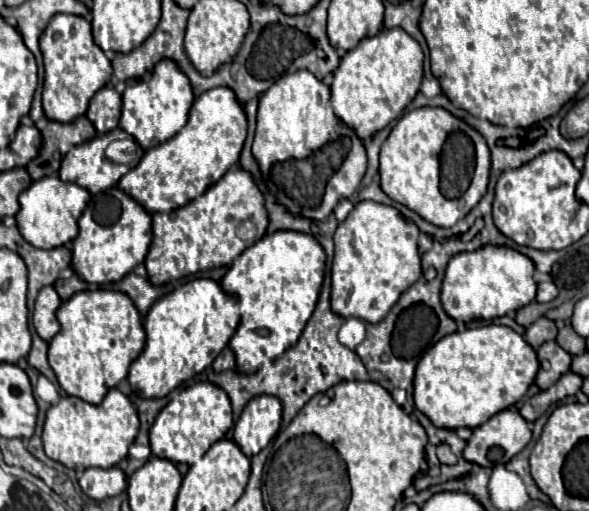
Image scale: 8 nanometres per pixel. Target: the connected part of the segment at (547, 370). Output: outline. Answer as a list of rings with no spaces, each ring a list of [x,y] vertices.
[[[547,341],[537,349],[540,370],[536,376],[535,384],[539,389],[549,389],[563,373],[571,367],[571,355],[561,349],[555,341]]]

